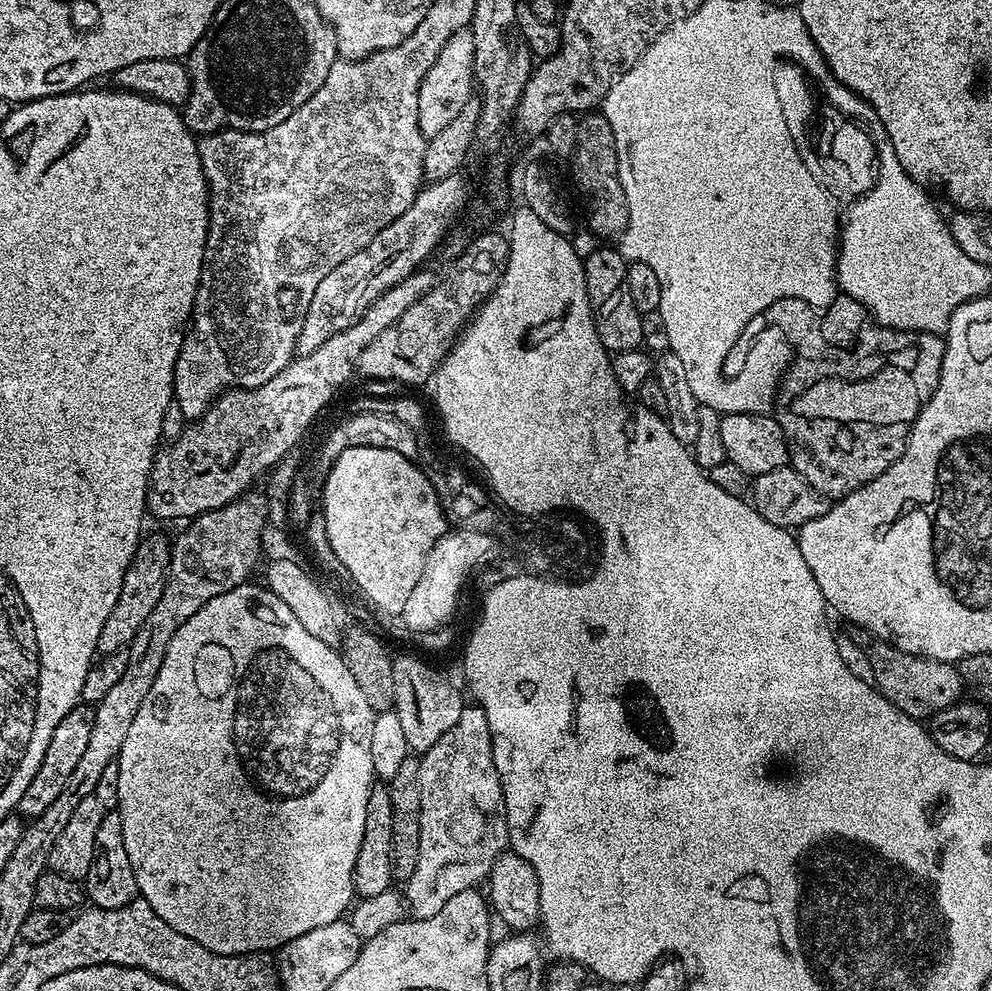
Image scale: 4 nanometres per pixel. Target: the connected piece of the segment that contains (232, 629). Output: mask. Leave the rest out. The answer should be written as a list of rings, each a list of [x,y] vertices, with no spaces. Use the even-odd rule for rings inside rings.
[[[252,582],[239,584],[234,590],[226,594],[218,594],[218,598],[210,598],[198,614],[194,614],[182,626],[178,626],[178,634],[170,638],[170,646],[166,646],[166,658],[162,658],[162,670],[158,670],[158,678],[154,678],[154,686],[146,689],[138,701],[138,714],[134,714],[134,723],[131,724],[126,734],[126,742],[122,742],[122,750],[116,760],[118,764],[118,811],[122,818],[122,842],[126,846],[126,854],[130,854],[130,866],[134,866],[134,878],[139,899],[146,901],[178,934],[186,934],[194,942],[206,946],[208,952],[217,952],[223,956],[242,956],[245,954],[264,954],[267,948],[283,949],[294,938],[306,934],[310,930],[318,930],[318,926],[326,926],[330,922],[341,919],[349,911],[354,900],[352,875],[354,874],[354,862],[358,862],[358,846],[362,846],[362,834],[366,830],[366,810],[370,802],[370,794],[374,787],[374,762],[370,762],[370,730],[374,730],[376,713],[372,711],[361,687],[354,680],[353,674],[347,668],[347,662],[343,655],[334,647],[331,648],[320,636],[315,636],[308,624],[298,622],[295,614],[280,603],[278,597],[270,592],[267,587],[255,588]]]

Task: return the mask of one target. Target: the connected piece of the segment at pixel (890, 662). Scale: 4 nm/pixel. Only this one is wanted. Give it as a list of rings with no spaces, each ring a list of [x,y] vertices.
[[[856,628],[851,638],[870,660],[876,691],[882,693],[891,704],[895,704],[898,711],[924,722],[939,712],[945,712],[950,706],[961,703],[966,689],[955,663],[929,660],[927,656],[915,656],[909,652],[901,653],[895,644],[876,639],[865,628]]]

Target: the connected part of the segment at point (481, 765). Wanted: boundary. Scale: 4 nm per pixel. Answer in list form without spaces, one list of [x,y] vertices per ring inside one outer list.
[[[466,706],[458,722],[454,722],[454,726],[450,726],[450,730],[446,730],[446,734],[442,734],[442,738],[438,738],[438,742],[434,742],[434,746],[430,746],[419,757],[418,771],[420,837],[414,874],[410,874],[406,881],[406,908],[415,919],[425,920],[438,914],[442,906],[454,898],[454,894],[462,894],[462,890],[483,885],[494,862],[509,847],[504,791],[500,785],[500,775],[494,766],[492,735],[483,710],[478,706]]]

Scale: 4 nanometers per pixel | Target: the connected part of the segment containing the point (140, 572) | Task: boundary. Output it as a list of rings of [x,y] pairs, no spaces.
[[[145,535],[136,545],[130,566],[122,578],[122,590],[118,594],[118,602],[114,602],[114,610],[110,610],[110,618],[106,618],[106,626],[102,626],[102,634],[98,634],[97,653],[107,654],[127,649],[134,634],[142,630],[142,622],[150,618],[154,606],[158,606],[158,598],[166,590],[168,570],[172,566],[172,544],[164,536]]]

